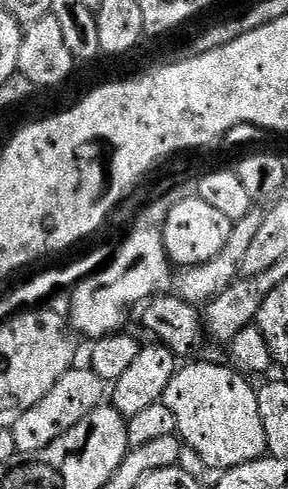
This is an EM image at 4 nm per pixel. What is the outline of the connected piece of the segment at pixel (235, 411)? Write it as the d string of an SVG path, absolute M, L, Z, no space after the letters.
M209 360L194 361L187 361L177 367L161 398L161 401L168 404L169 410L176 415L178 437L197 452L200 460L204 460L204 464L211 471L225 472L263 457L266 454L266 437L264 424L260 420L258 392L253 385L250 387L251 379L230 364L219 364Z

